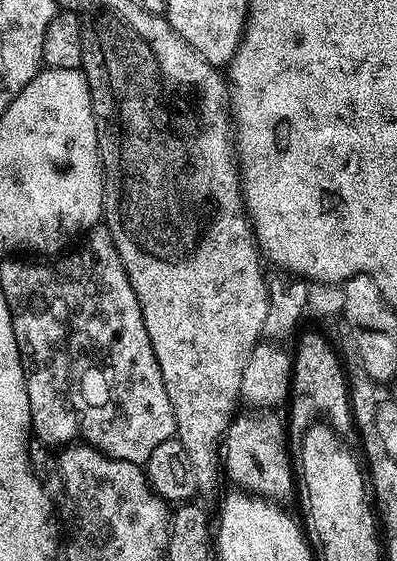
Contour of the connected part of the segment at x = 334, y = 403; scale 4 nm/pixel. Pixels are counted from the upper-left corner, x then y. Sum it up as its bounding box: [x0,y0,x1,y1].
[287,333,353,431]

